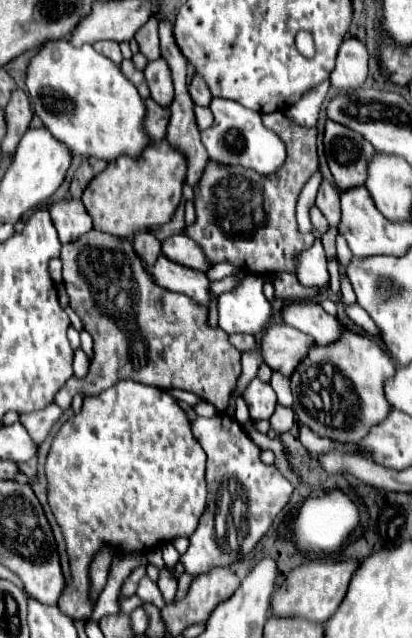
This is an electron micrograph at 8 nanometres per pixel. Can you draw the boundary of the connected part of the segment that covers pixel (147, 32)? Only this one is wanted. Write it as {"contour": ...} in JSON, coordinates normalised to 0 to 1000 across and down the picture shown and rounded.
{"contour":[[[364,28],[364,34],[354,34],[354,41],[345,41],[330,56],[325,56],[340,69],[340,82],[359,88],[359,94],[379,94],[388,88],[388,69],[383,69],[383,31]]]}

